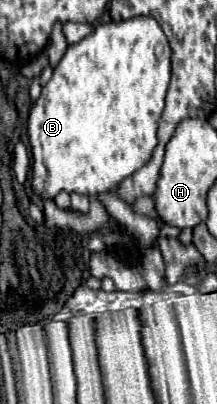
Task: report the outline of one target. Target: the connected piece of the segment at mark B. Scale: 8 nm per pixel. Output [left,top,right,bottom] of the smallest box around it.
[28,16,170,200]

